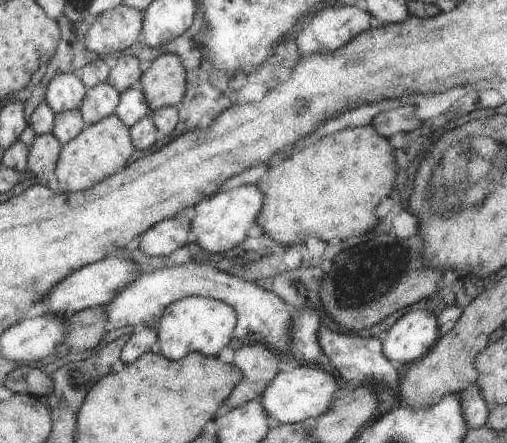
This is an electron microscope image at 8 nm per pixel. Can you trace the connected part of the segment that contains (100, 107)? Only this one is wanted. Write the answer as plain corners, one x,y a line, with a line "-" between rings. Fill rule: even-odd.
104,81
86,89
83,100
76,109
81,118
91,125
113,112
119,95
120,93

